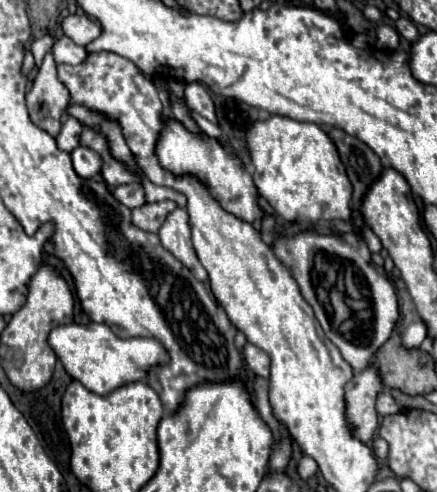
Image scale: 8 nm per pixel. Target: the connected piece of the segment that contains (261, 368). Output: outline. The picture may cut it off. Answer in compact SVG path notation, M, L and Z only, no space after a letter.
M246 344L244 346L244 356L246 356L246 362L248 366L262 378L268 378L270 376L270 356L260 350L258 346L254 344Z

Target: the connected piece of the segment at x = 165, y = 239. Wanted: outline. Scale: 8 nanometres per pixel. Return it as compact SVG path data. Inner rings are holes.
M176 208L174 212L168 214L164 226L160 228L160 242L168 252L172 252L192 272L192 276L196 276L196 280L206 282L208 274L202 268L202 264L196 258L196 252L192 248L188 214L184 208Z

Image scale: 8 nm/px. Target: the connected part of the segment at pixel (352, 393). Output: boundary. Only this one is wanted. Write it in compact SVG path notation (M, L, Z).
M372 368L354 374L346 386L346 418L356 428L356 436L362 442L370 442L378 428L376 396L382 392L380 376Z

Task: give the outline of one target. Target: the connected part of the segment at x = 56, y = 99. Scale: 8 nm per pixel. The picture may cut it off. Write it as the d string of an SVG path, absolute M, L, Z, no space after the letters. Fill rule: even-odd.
M46 52L32 90L26 94L30 120L50 136L56 136L60 132L60 114L68 106L68 100L70 94L68 88L58 80L52 52Z

